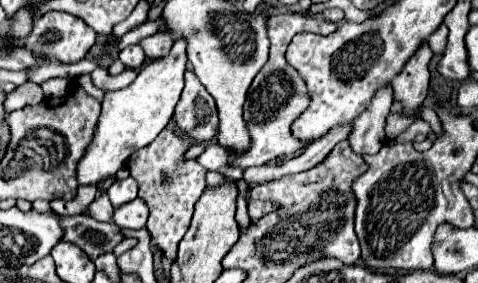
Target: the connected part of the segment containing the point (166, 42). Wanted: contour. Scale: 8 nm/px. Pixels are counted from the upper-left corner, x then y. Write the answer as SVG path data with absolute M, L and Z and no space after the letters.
M159 30L157 34L143 38L139 42L139 46L145 50L145 56L149 60L157 60L157 58L163 58L169 54L169 48L173 46L173 36L165 30Z

